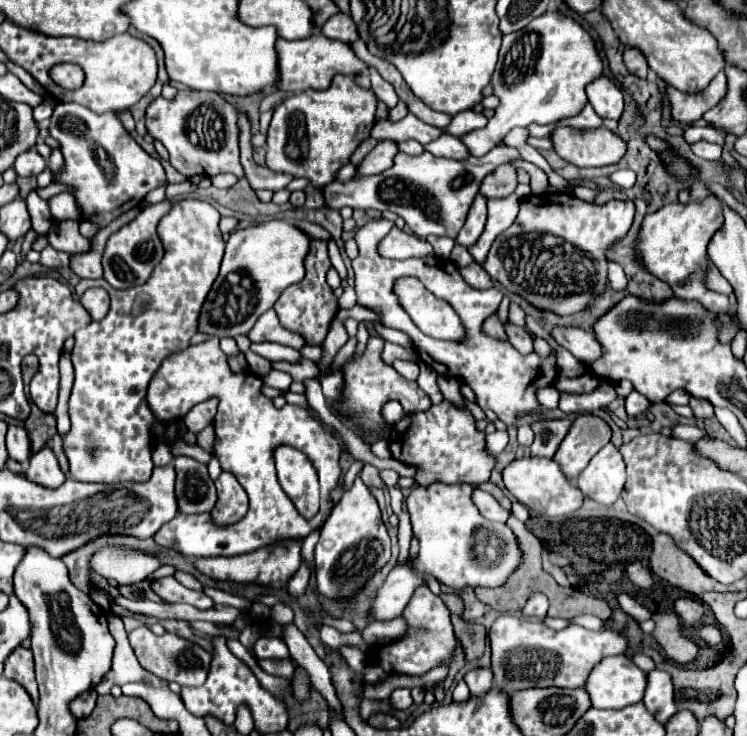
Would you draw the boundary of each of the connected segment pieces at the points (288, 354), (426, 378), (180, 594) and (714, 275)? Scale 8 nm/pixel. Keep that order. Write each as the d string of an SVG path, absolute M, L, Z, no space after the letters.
M261 342L261 344L251 344L251 350L271 362L275 360L289 360L289 362L295 362L301 358L299 350L293 350L293 348L287 348L287 346L279 346L279 344L273 344L273 342Z
M421 362L421 374L417 378L417 384L431 398L433 404L439 404L443 400L443 394L439 390L437 382L435 382L435 370L429 368L429 366L425 366L425 362Z
M173 578L157 580L153 584L153 590L159 594L159 598L163 602L187 602L187 604L193 604L197 608L211 608L213 606L209 596L205 596L203 592L197 592L197 590L189 590Z
M709 260L709 274L705 274L705 286L709 288L709 290L713 290L713 292L719 292L719 294L725 294L725 296L729 296L731 294L731 286L729 286L729 282L721 276L721 272L713 266L713 262Z

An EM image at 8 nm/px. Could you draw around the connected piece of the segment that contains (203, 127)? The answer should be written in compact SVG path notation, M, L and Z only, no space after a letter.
M183 90L175 100L157 98L147 108L147 132L161 140L169 152L171 166L183 176L193 174L217 176L231 172L237 178L245 178L245 170L239 162L237 144L237 110L215 92Z

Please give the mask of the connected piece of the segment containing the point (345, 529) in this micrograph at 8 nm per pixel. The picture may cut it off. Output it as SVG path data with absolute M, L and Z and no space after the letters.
M355 480L353 488L331 510L321 528L321 538L315 546L315 576L319 592L329 598L343 598L355 594L365 580L379 570L391 556L391 544L381 520L381 510L371 490Z

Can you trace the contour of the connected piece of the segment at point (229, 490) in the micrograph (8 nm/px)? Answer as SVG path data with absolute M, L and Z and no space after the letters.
M221 472L215 480L217 504L211 510L211 522L217 526L233 526L247 514L247 494L229 472Z

